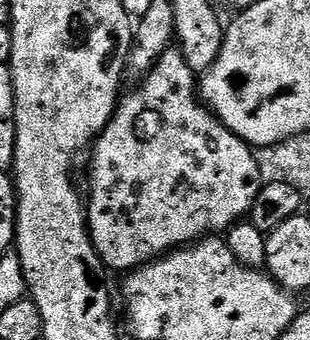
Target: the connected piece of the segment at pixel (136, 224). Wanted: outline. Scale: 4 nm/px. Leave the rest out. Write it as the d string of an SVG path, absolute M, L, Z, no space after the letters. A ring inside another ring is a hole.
M169 47L160 60L152 66L150 72L143 78L144 86L137 93L132 93L128 98L116 106L116 112L112 114L112 120L104 128L98 138L100 145L100 158L92 169L92 198L86 201L86 212L88 214L88 231L92 235L92 246L100 260L104 262L109 270L124 269L131 271L140 268L141 265L155 261L157 257L173 252L181 247L187 247L209 235L220 235L231 229L235 223L247 218L252 212L254 199L258 199L262 178L260 178L260 165L256 162L253 146L249 145L238 135L234 135L223 125L222 122L213 117L211 112L202 104L198 96L198 77L190 71L186 59L180 53L179 48Z

